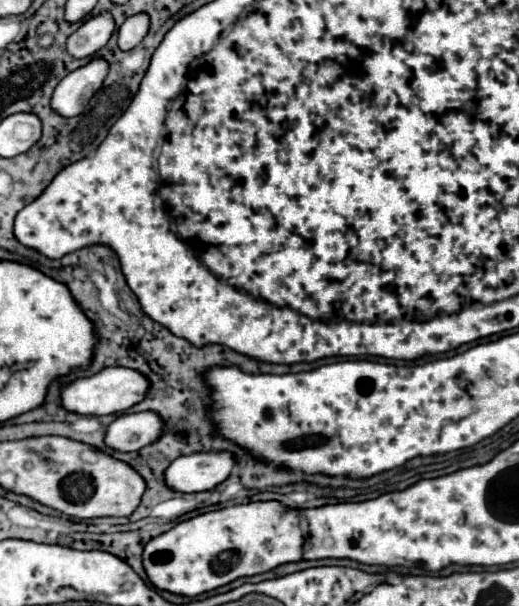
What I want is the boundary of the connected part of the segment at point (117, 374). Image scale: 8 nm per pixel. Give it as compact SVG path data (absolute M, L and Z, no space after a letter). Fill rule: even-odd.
M105 367L99 373L91 377L81 377L71 381L61 389L61 405L65 411L79 413L79 415L111 415L111 413L121 413L129 409L131 405L139 403L145 393L147 393L149 381L133 369L125 367Z

